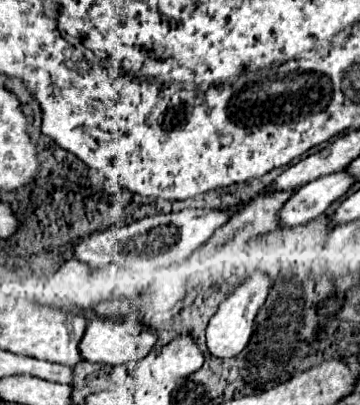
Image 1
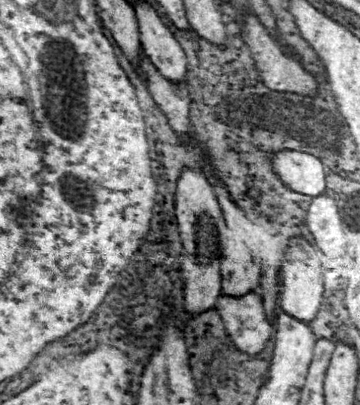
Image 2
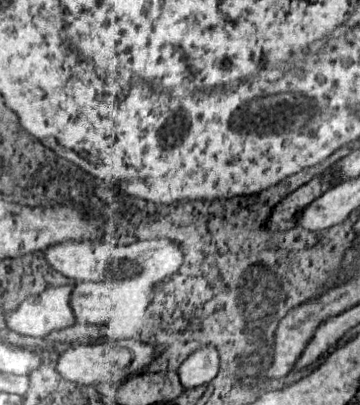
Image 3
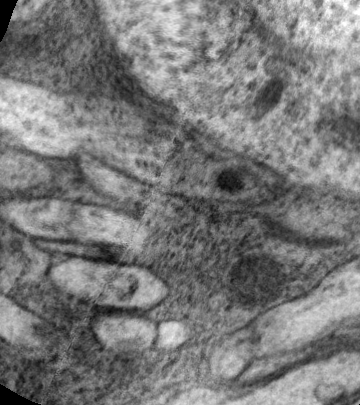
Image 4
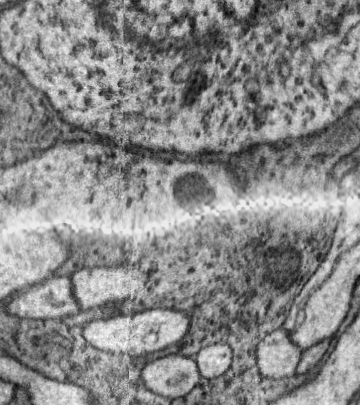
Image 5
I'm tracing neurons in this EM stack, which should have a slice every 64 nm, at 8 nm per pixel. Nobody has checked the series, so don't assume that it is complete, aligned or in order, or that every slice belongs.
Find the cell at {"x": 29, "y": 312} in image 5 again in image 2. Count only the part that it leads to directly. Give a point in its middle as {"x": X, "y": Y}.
{"x": 249, "y": 328}

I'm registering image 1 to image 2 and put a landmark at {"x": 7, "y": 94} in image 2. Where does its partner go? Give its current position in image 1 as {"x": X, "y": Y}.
{"x": 270, "y": 39}

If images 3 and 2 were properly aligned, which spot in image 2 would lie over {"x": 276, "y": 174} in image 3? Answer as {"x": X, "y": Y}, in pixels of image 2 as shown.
{"x": 121, "y": 90}

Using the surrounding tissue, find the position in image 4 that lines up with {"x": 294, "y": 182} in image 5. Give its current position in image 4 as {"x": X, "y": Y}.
{"x": 326, "y": 215}

